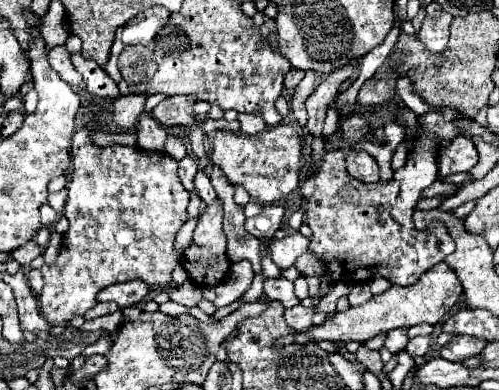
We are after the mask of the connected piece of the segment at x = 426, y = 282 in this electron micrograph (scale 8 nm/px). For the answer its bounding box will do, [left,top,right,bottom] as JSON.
[275,263,463,347]

